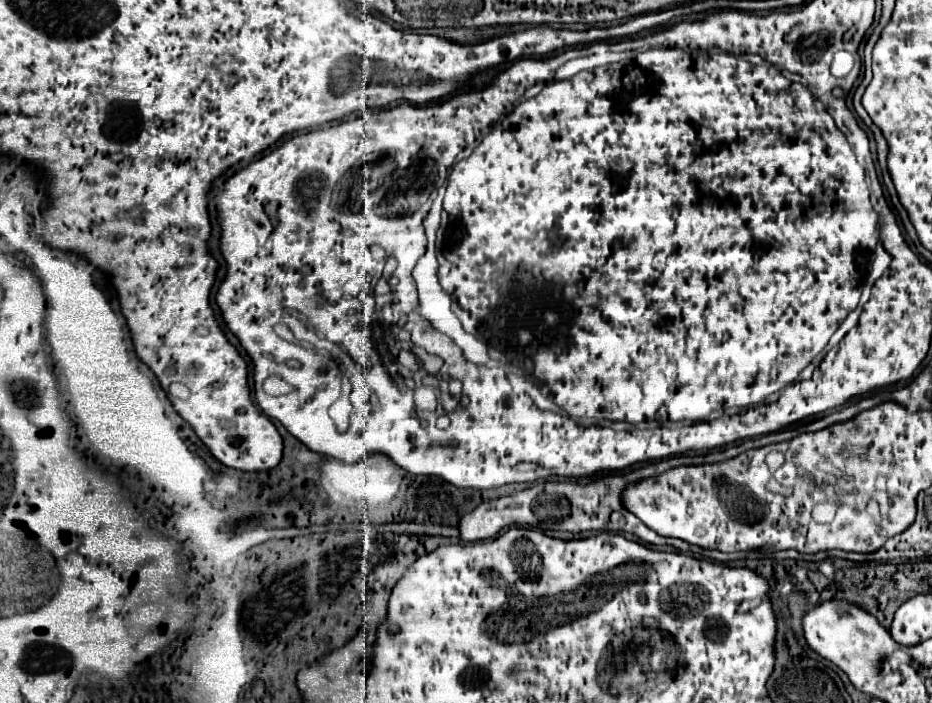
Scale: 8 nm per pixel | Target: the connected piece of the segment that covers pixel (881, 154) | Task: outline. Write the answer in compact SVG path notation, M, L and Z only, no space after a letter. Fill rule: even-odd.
M869 123L869 127L871 127L871 131L873 131L873 135L875 135L875 141L877 141L877 159L879 159L883 177L885 177L885 181L889 181L889 175L887 175L887 169L885 169L885 161L887 161L887 153L889 153L887 141L885 141L885 137L881 135L881 131L879 131L873 123Z

